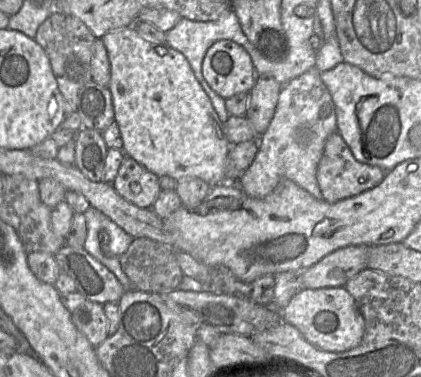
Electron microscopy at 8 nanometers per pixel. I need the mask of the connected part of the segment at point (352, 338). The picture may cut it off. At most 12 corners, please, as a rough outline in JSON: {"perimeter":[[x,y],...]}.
{"perimeter":[[343,287],[299,289],[282,311],[315,347],[345,352],[365,321]]}

